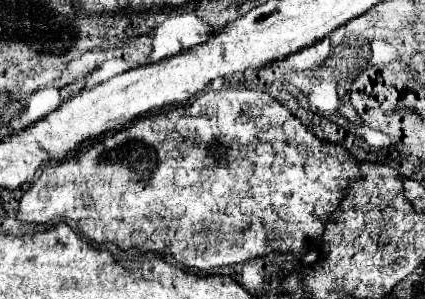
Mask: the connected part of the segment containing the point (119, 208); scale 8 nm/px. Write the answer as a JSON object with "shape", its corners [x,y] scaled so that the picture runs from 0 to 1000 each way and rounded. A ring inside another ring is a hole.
{"shape":[[[525,294],[515,308],[482,308],[482,314],[464,321],[449,348],[440,341],[431,355],[398,355],[398,361],[384,361],[365,381],[327,395],[299,435],[280,435],[266,455],[238,455],[200,508],[191,508],[144,548],[111,548],[111,562],[96,575],[96,589],[54,649],[45,702],[40,702],[40,736],[87,742],[87,749],[115,742],[129,729],[176,736],[186,769],[233,816],[256,803],[256,809],[271,809],[285,836],[318,829],[327,843],[374,843],[388,856],[407,856],[435,896],[487,903],[487,896],[506,896],[506,890],[548,890],[548,883],[633,849],[638,836],[685,836],[689,849],[708,856],[718,843],[722,803],[755,796],[755,776],[774,736],[774,716],[798,689],[798,669],[812,656],[812,629],[831,609],[831,595],[849,595],[849,589],[854,589],[854,575],[845,569],[840,535],[812,495],[746,468],[708,415],[708,401],[699,401],[666,348],[656,348],[633,314],[595,308],[595,301]],[[595,428],[642,428],[642,435],[619,435],[619,441],[595,448],[591,441]]]}

